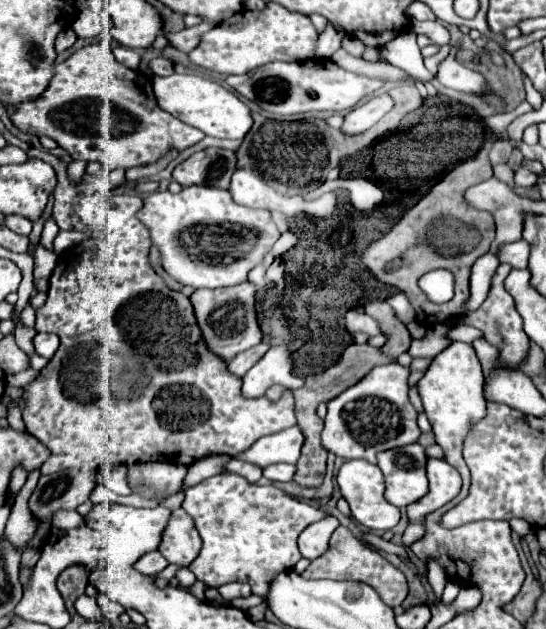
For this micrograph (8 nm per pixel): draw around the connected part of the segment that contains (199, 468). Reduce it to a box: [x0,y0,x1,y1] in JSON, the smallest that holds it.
[178,455,231,492]

